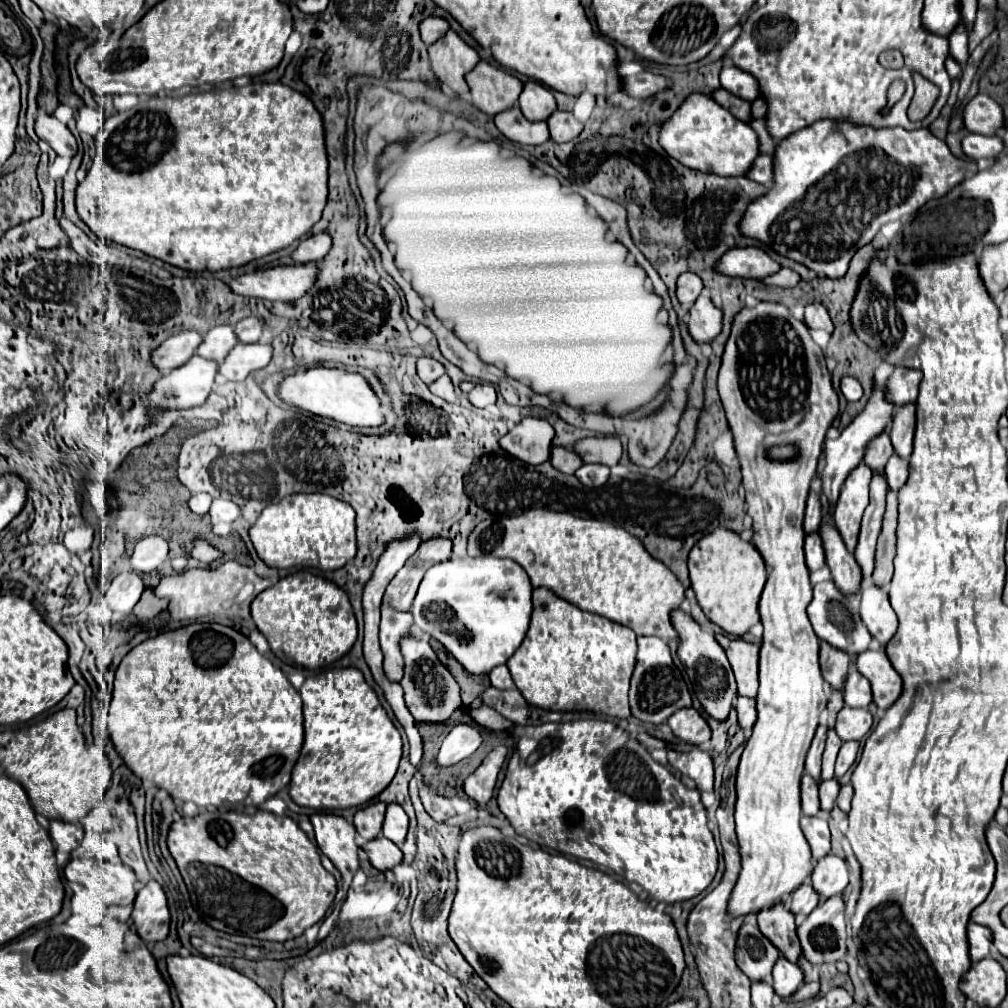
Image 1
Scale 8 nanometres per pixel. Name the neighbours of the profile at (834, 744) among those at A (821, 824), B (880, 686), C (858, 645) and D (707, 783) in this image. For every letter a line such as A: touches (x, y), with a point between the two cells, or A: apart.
A: apart
B: apart
C: apart
D: apart

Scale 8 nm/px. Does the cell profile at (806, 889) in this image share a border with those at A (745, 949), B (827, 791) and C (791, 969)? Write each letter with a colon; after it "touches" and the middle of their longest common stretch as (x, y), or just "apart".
A: apart
B: apart
C: apart

